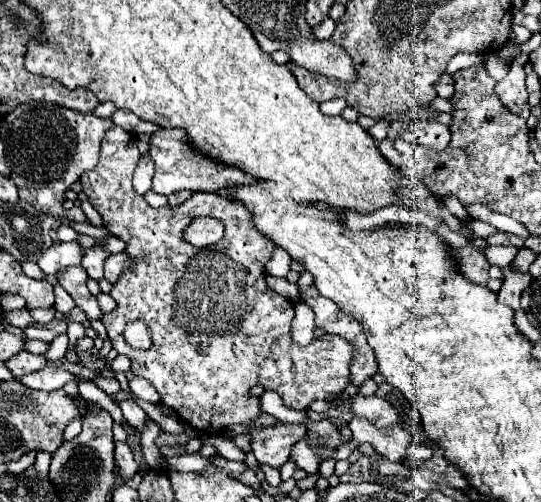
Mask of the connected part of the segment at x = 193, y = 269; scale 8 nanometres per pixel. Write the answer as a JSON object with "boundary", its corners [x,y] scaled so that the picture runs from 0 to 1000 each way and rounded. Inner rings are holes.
{"boundary":[[[207,251],[185,299],[185,323],[177,335],[155,343],[148,351],[152,382],[159,382],[166,406],[189,426],[192,450],[207,470],[233,482],[233,506],[244,514],[244,530],[218,554],[207,570],[203,590],[214,598],[214,618],[189,629],[196,661],[207,677],[214,701],[233,705],[244,717],[244,741],[251,749],[274,753],[296,785],[296,801],[329,821],[329,829],[351,845],[359,857],[381,865],[403,863],[421,849],[458,849],[458,869],[466,873],[466,904],[481,924],[495,924],[503,932],[518,932],[540,896],[540,884],[558,876],[566,865],[562,849],[529,845],[510,837],[503,849],[470,849],[466,837],[477,837],[488,817],[481,805],[481,789],[466,789],[466,773],[484,769],[488,777],[514,783],[525,809],[543,817],[566,817],[580,797],[617,797],[636,785],[647,761],[647,725],[654,713],[654,685],[632,669],[603,665],[599,673],[580,673],[569,689],[555,689],[540,677],[536,645],[543,633],[543,606],[499,578],[488,562],[488,522],[499,518],[503,498],[510,494],[503,482],[492,482],[470,446],[462,442],[462,426],[444,402],[429,402],[418,390],[396,382],[359,382],[329,414],[303,410],[281,414],[266,390],[259,390],[244,375],[244,347],[255,327],[255,295],[251,271],[229,263],[218,251]],[[362,430],[399,430],[414,446],[414,474],[381,494],[362,494],[340,478],[340,458]],[[262,633],[285,673],[285,689],[270,701],[248,697],[226,673],[229,637]]]}

